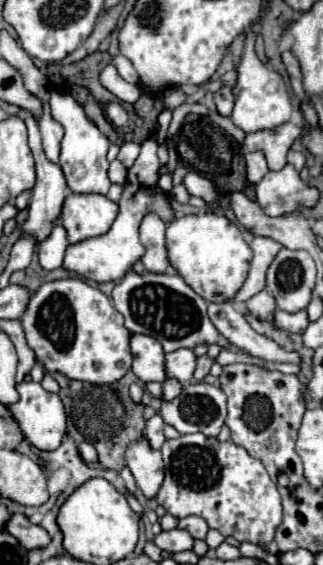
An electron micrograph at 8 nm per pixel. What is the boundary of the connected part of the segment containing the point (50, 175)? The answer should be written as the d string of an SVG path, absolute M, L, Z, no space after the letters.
M23 116L23 118L25 118L25 124L27 124L27 130L29 130L29 146L31 146L31 152L35 156L35 164L37 164L37 184L33 188L33 196L31 196L31 202L29 202L29 214L27 214L27 220L23 222L21 230L23 230L23 236L33 236L35 242L39 244L51 234L51 230L57 226L57 220L61 218L61 208L63 208L65 194L67 194L67 182L65 182L61 166L53 164L45 156L37 122L31 116Z

